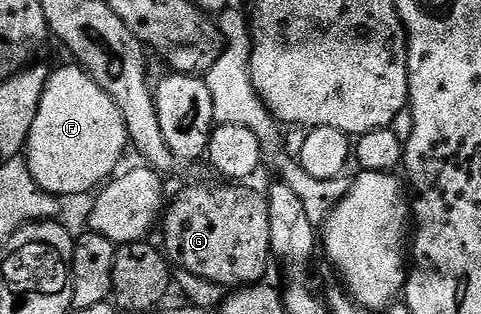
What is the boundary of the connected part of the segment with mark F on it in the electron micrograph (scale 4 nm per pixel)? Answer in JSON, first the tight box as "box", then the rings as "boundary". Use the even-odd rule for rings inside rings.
{"box":[25,63,129,199],"boundary":[[[74,63],[61,66],[56,73],[54,70],[54,72],[48,76],[47,82],[45,83],[45,91],[41,95],[41,107],[37,107],[37,119],[33,119],[33,127],[29,131],[29,139],[27,140],[27,147],[25,150],[25,160],[36,185],[38,185],[40,189],[44,189],[47,193],[54,193],[55,196],[60,199],[75,197],[78,193],[87,193],[90,189],[93,189],[93,191],[98,190],[100,186],[119,169],[117,168],[119,160],[122,159],[123,152],[125,152],[126,149],[129,149],[129,138],[127,135],[127,128],[125,127],[125,119],[121,115],[117,103],[113,103],[111,96],[109,96],[84,69],[80,69],[79,66]]]}

